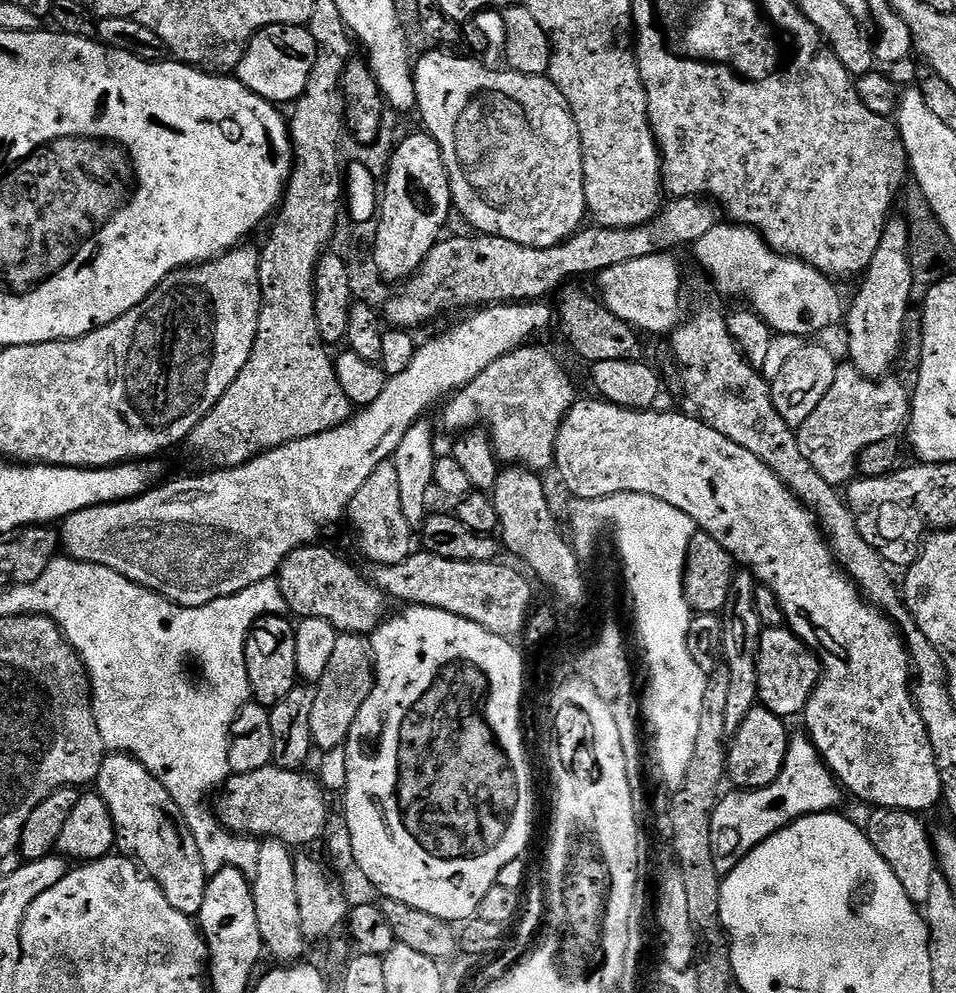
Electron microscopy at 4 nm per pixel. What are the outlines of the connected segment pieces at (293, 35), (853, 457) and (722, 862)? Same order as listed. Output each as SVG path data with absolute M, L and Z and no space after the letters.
M275 24L257 32L248 41L240 63L234 69L234 75L263 100L277 106L288 106L306 90L315 57L314 38L308 33L307 27L299 24Z
M844 362L837 367L834 386L830 386L826 398L818 402L818 410L802 422L796 432L796 441L806 462L822 474L824 481L844 486L857 475L862 450L866 450L866 446L874 446L877 437L871 434L872 428L876 434L895 429L892 427L896 424L896 412L892 408L907 409L909 404L909 393L904 393L892 378L873 382L851 363Z
M793 735L788 742L786 762L782 774L770 782L770 786L755 790L732 790L721 795L713 810L710 822L710 846L713 848L713 862L718 872L727 874L738 866L746 854L750 854L766 838L781 832L788 824L803 816L839 809L842 789L836 777L829 772L820 752L813 747L807 735Z

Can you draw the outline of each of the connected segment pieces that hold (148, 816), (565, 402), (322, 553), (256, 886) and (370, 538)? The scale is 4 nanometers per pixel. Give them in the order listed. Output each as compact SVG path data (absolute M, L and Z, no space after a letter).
M108 754L98 770L94 788L106 802L110 818L116 827L116 848L139 863L141 869L160 887L162 894L166 896L166 902L170 902L174 910L193 918L199 917L210 876L202 866L198 846L192 837L193 829L178 815L166 786L162 786L134 757Z
M532 347L515 348L510 354L498 358L498 362L490 362L490 366L482 370L478 378L470 381L443 405L444 424L450 431L456 432L455 434L463 434L486 426L497 460L508 466L528 468L531 472L544 474L547 468L553 467L558 430L568 417L569 410L575 406L578 393L567 366L550 349Z
M309 546L294 550L282 562L278 573L278 583L282 590L282 598L288 603L288 612L296 618L322 618L334 626L337 633L348 633L350 635L367 637L376 631L385 619L384 603L386 597L371 579L364 578L359 570L352 564L347 564L336 552L321 546Z
M265 840L258 850L258 870L251 877L254 910L258 914L258 934L261 945L280 960L281 965L288 966L299 961L304 952L306 939L302 930L302 919L299 914L297 883L295 881L296 861L293 849L281 840Z
M391 460L382 462L370 478L366 478L362 490L354 494L352 506L346 513L347 519L352 519L352 532L356 535L356 544L360 552L369 560L369 565L385 564L394 566L411 556L413 525L408 523L406 514L402 514L402 497L398 491L398 470Z

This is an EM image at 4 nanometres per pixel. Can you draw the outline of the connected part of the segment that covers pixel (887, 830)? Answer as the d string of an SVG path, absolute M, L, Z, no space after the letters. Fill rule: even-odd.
M881 808L873 811L873 816L866 823L868 840L882 854L886 866L894 870L894 878L906 890L906 898L910 898L922 906L926 898L930 898L930 882L938 871L936 856L934 853L933 839L928 836L920 822L921 817L915 812L899 812L896 808Z

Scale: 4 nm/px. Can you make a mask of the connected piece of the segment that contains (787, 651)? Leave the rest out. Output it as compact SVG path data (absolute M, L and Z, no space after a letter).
M791 628L763 629L757 654L757 694L763 707L781 718L799 717L819 680L820 659L792 633Z

